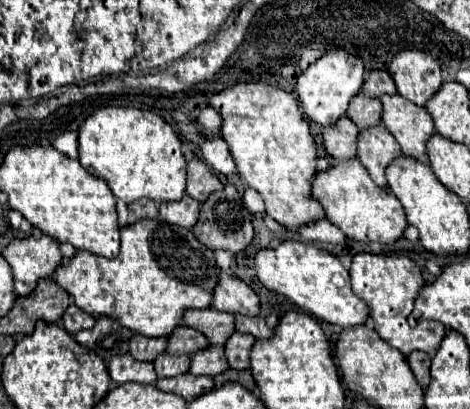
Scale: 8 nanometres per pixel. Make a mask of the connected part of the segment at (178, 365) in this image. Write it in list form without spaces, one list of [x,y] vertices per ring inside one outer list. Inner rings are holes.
[[[168,353],[156,357],[154,361],[158,377],[176,377],[182,373],[188,373],[190,369],[190,357],[170,357]]]

